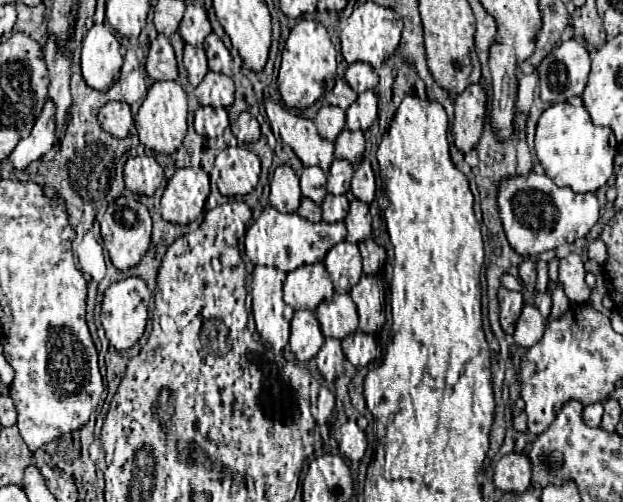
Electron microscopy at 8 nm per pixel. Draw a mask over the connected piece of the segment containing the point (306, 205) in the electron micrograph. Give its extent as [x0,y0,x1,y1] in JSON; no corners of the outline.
[298,197,322,223]

